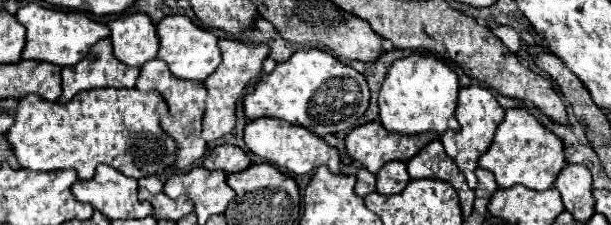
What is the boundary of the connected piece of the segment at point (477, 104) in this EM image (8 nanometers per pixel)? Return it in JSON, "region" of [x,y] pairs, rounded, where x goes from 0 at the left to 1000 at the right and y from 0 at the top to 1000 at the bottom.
{"region":[[[766,382],[766,391],[753,391],[753,427],[750,427],[750,489],[746,489],[746,524],[753,542],[753,578],[750,587],[727,587],[723,596],[723,640],[730,684],[750,729],[753,764],[763,782],[763,809],[769,836],[779,827],[779,773],[776,756],[782,747],[782,702],[802,658],[809,587],[815,569],[815,551],[825,533],[825,480],[815,462],[815,444],[805,427],[805,409],[792,382]]]}

